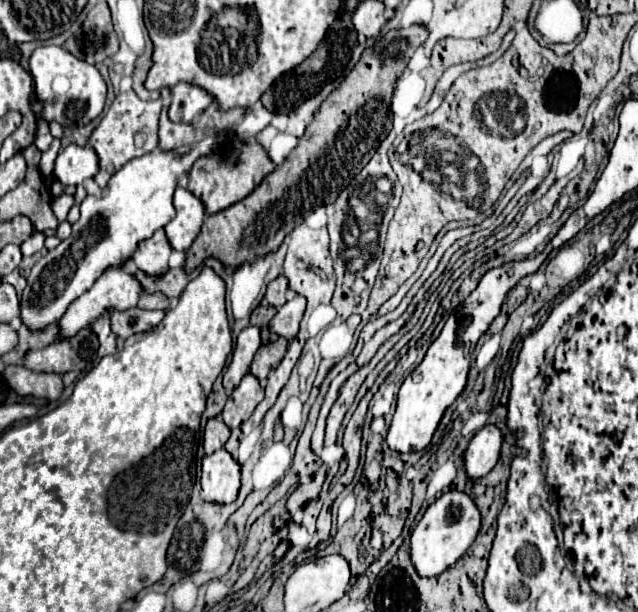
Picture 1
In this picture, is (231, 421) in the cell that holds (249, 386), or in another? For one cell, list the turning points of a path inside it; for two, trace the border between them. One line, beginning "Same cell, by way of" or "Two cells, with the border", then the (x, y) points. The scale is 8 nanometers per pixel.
Same cell, by way of (245, 405)

